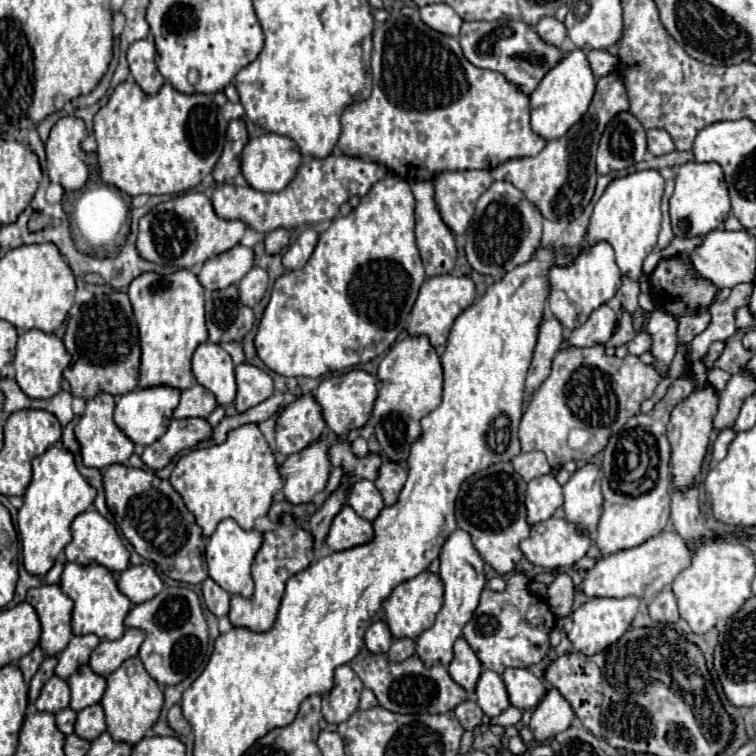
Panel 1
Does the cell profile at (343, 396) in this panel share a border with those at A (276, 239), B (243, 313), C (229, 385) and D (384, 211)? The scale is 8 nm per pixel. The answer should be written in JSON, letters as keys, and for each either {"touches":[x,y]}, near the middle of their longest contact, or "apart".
{"A":"apart","B":"apart","C":"apart","D":{"touches":[340,372]}}

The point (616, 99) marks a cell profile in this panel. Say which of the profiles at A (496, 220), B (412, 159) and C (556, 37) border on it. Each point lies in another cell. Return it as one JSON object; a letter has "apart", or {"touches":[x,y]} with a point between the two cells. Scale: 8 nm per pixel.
{"A":{"touches":[523,194]},"B":{"touches":[520,157]},"C":"apart"}

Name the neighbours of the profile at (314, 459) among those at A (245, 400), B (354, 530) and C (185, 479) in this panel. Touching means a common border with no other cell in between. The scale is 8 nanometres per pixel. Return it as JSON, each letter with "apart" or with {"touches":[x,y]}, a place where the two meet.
{"A":"apart","B":"apart","C":{"touches":[280,479]}}

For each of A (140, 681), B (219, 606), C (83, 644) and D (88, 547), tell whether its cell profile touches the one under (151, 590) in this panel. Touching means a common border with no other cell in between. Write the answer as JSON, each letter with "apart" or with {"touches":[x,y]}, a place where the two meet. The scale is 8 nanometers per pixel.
{"A":"apart","B":"apart","C":"apart","D":{"touches":[123,571]}}

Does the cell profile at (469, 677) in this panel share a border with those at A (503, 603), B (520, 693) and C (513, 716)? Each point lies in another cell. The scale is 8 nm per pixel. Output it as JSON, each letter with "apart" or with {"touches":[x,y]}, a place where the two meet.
{"A":{"touches":[473,652]},"B":"apart","C":"apart"}

